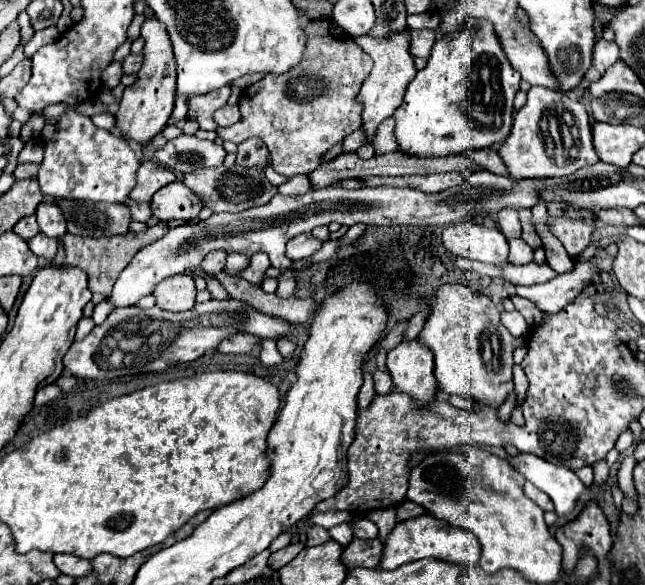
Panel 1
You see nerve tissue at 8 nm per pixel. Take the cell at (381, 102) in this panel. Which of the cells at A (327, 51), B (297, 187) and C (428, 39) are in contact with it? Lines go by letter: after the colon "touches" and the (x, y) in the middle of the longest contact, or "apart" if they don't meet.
A: touches (363, 80)
B: apart
C: touches (409, 43)

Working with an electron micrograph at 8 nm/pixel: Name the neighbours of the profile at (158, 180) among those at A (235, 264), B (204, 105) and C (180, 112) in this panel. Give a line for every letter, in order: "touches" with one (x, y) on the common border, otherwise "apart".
A: apart
B: apart
C: apart

